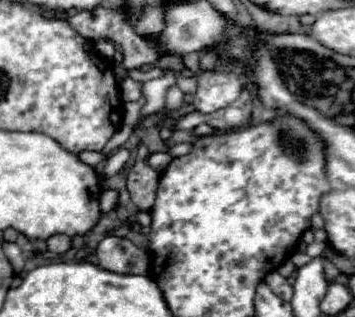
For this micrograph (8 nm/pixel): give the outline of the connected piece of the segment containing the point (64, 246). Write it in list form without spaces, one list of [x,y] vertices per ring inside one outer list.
[[[53,235],[47,239],[47,247],[51,253],[67,253],[71,249],[71,239],[67,235]]]

